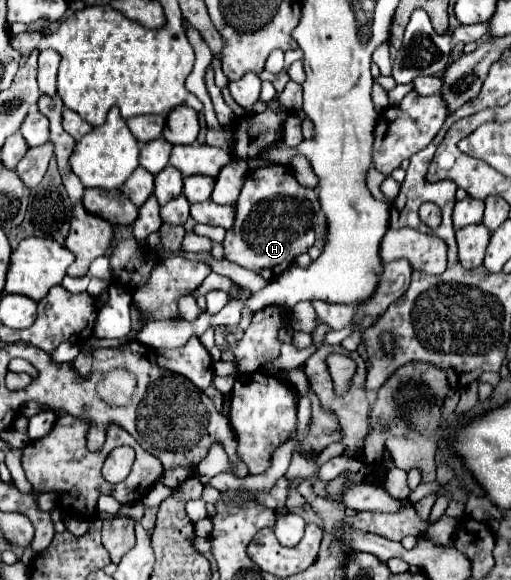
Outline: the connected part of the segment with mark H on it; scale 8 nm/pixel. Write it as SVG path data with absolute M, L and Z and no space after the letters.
M269 165L263 169L255 169L247 175L241 195L235 203L235 223L223 239L225 259L255 273L261 271L271 271L271 275L283 273L285 269L291 267L297 255L307 253L307 249L315 243L315 221L319 221L319 199L313 189L301 187L301 183L293 179L293 171L289 171L289 167Z

